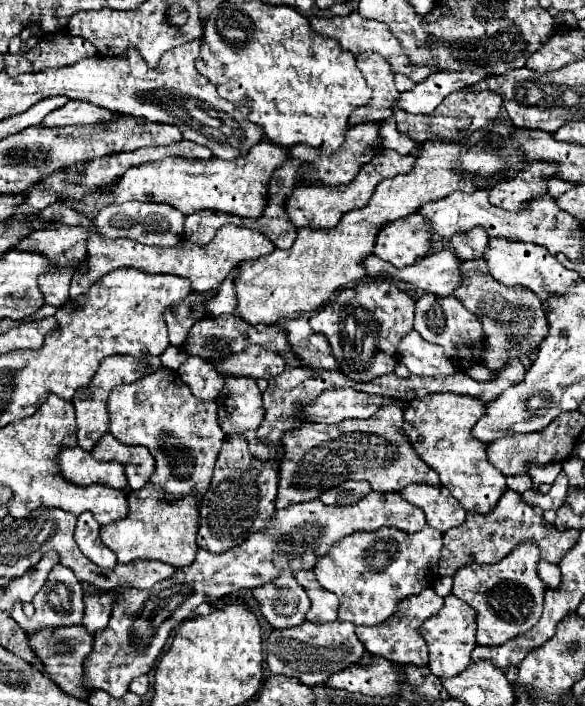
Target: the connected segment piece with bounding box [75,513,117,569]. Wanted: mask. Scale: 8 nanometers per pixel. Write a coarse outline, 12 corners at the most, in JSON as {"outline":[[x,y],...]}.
{"outline":[[91,513],[77,517],[75,541],[95,565],[113,569],[117,557],[101,545]]}

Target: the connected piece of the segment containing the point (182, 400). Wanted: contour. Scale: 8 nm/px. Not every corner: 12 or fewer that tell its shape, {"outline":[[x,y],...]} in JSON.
{"outline":[[161,367],[115,387],[109,431],[151,485],[201,501],[225,439],[215,401]]}

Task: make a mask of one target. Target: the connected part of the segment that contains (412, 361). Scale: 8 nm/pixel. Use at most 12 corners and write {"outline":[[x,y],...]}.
{"outline":[[417,331],[403,337],[397,357],[413,375],[457,373],[439,345]]}

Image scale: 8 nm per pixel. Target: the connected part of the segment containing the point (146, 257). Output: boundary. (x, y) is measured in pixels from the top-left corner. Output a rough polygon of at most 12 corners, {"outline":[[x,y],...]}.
{"outline":[[223,225],[199,247],[87,239],[85,273],[73,273],[71,297],[105,273],[135,267],[217,289],[241,261],[275,245],[253,229]]}

